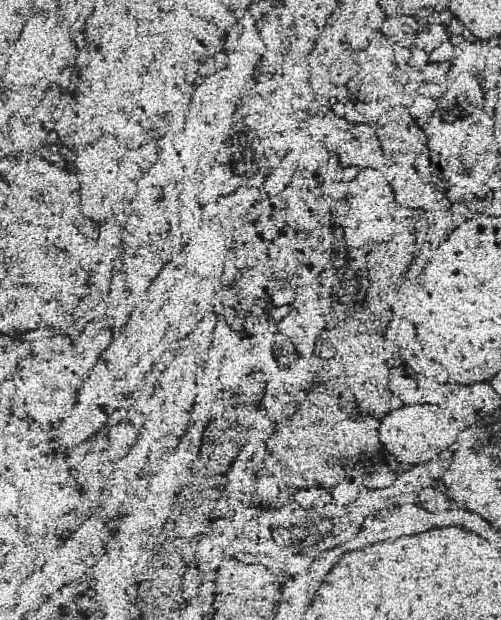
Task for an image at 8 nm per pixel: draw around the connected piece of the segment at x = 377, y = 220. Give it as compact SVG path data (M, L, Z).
M362 168L360 174L348 184L348 192L346 192L344 200L346 200L346 216L342 220L342 228L344 228L346 244L350 248L364 250L364 248L384 242L392 236L396 202L394 202L394 192L386 184L386 178L382 176L382 172Z

